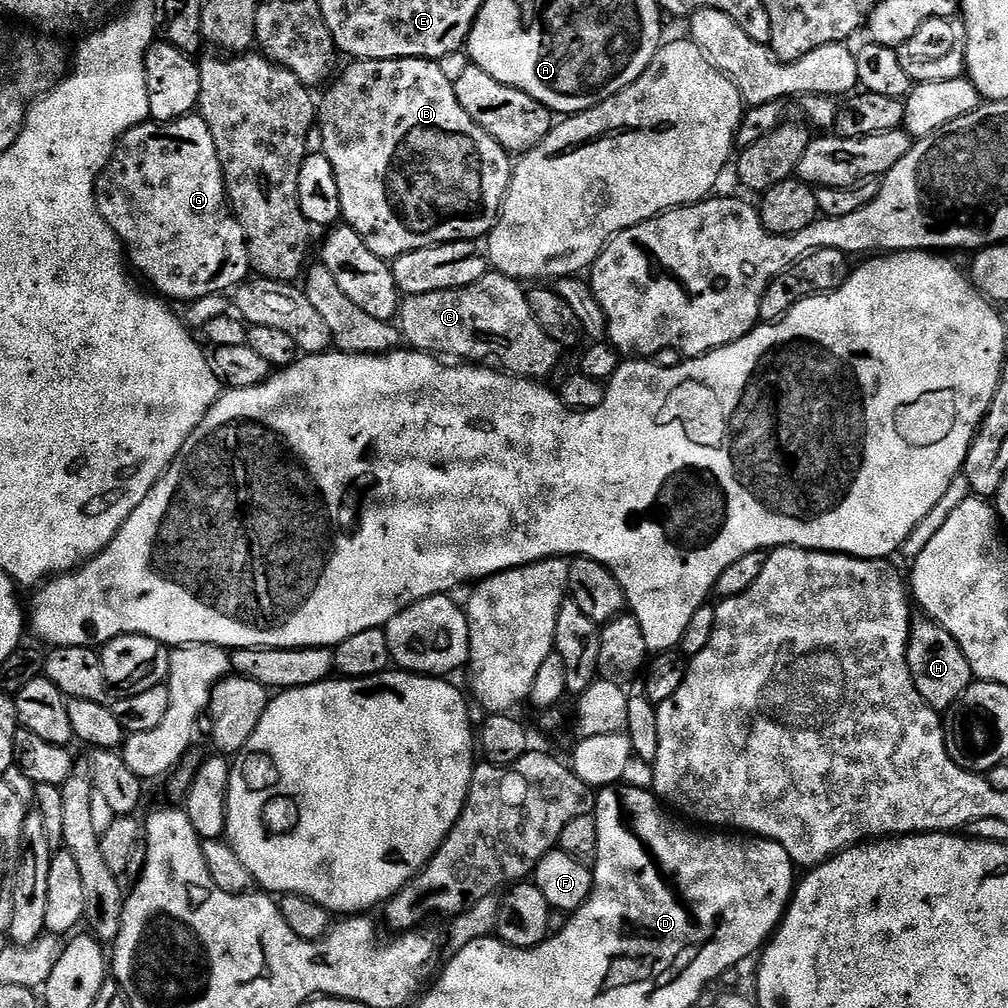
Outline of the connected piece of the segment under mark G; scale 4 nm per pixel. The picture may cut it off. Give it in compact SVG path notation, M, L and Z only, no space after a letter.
M199 114L183 116L174 122L166 122L165 124L145 122L134 126L125 136L121 136L116 141L116 146L112 150L112 156L108 159L107 166L101 170L100 177L96 180L96 205L102 214L102 218L110 226L110 230L114 230L116 239L120 241L127 259L128 256L132 259L133 265L131 264L131 267L133 269L136 267L161 292L157 293L169 301L184 300L183 302L191 302L207 296L219 296L235 289L249 279L248 251L246 250L244 235L239 222L232 214L228 194L224 190L224 175L222 174L222 166L218 162L218 150L214 146L210 126L206 126L206 122Z

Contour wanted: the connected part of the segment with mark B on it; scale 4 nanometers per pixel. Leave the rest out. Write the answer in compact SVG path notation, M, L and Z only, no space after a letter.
M416 56L401 60L352 60L349 65L349 68L332 85L329 83L323 89L324 97L319 97L318 100L318 136L320 132L320 144L324 147L321 148L322 155L334 168L343 223L354 229L362 238L362 242L366 242L366 246L374 250L374 254L378 254L389 262L401 256L403 252L422 250L435 244L449 244L455 240L476 242L487 237L496 224L496 218L504 204L504 196L508 193L514 160L509 153L505 152L501 144L494 142L490 134L486 134L472 121L470 114L466 114L466 110L462 110L456 97L454 81L446 78L446 74L442 74L437 61L419 60Z

